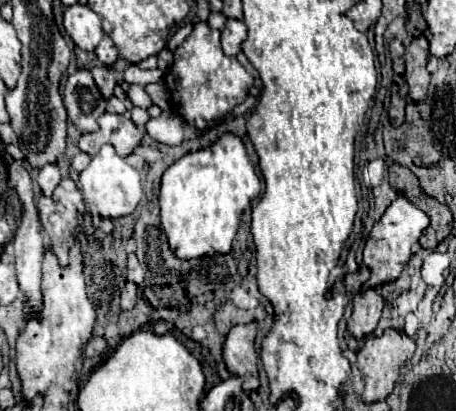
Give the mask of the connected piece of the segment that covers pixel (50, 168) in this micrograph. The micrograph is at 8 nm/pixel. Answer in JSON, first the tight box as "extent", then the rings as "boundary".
{"extent":[37,165,61,197],"boundary":[[[45,165],[45,167],[39,171],[39,175],[37,175],[39,189],[41,189],[41,193],[43,193],[45,197],[51,197],[51,195],[53,195],[55,187],[59,185],[59,181],[61,181],[61,177],[59,177],[57,165]]]}

